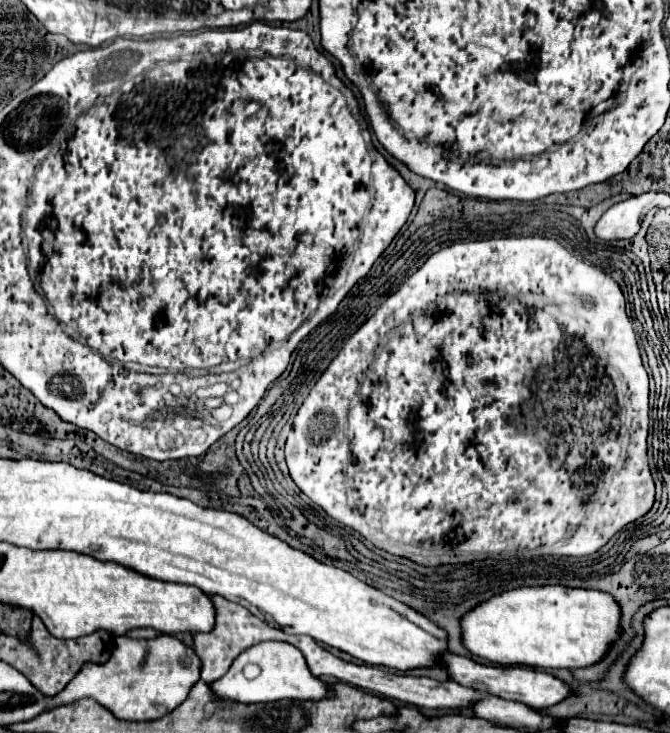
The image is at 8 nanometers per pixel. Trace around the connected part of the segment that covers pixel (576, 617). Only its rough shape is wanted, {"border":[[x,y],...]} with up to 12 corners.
{"border":[[520,587],[462,619],[496,665],[580,669],[620,639],[618,601]]}

